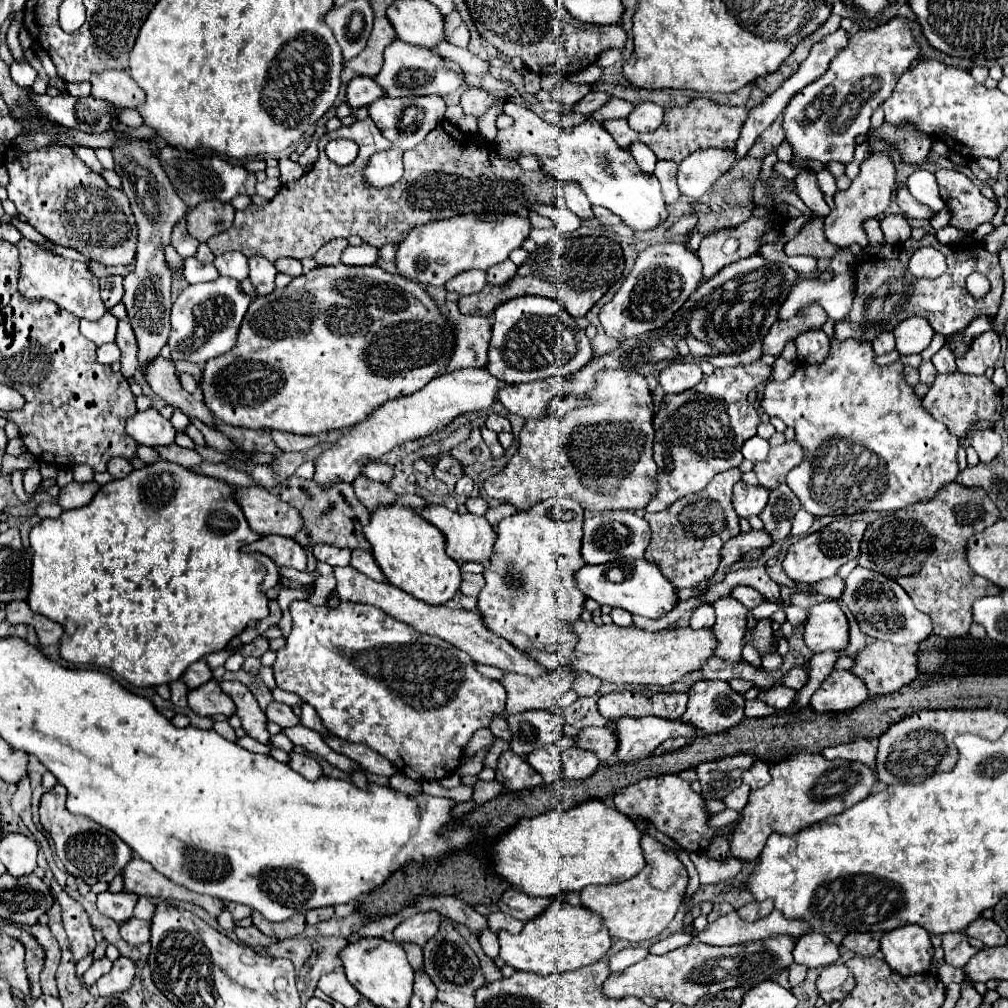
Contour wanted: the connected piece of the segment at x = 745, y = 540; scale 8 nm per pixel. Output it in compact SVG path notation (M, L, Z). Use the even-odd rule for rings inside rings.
M761 529L761 531L749 531L749 533L739 533L737 537L729 539L723 549L721 549L721 567L717 567L717 573L709 579L709 587L723 581L727 575L729 565L737 563L747 551L755 549L755 547L767 547L771 541L771 537Z

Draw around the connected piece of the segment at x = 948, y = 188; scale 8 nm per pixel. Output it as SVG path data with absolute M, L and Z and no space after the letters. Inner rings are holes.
M941 169L935 173L941 199L951 211L951 225L963 231L973 231L977 225L991 221L997 205L985 199L979 187L959 171Z

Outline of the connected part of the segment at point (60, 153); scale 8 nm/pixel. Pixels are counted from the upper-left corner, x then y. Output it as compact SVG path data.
M51 145L49 149L39 149L39 151L29 151L29 153L9 149L5 155L5 167L9 169L7 193L9 193L9 199L17 207L17 213L25 215L27 223L33 225L49 241L57 245L73 247L81 251L83 255L87 255L91 261L97 261L107 267L129 265L135 261L137 223L133 221L129 199L125 197L121 189L109 187L105 179L99 173L93 173L81 159L77 159L69 147Z

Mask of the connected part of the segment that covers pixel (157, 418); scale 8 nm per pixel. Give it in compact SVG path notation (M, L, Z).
M153 407L147 411L139 411L127 421L127 433L133 437L139 445L149 447L165 447L175 443L177 431L173 429L171 421L165 419L159 411Z

